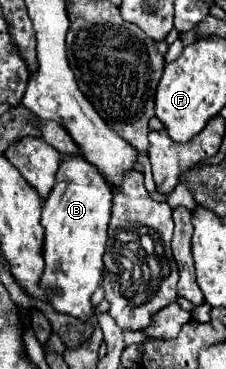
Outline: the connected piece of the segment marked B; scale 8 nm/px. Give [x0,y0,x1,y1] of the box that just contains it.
[41,156,113,322]

